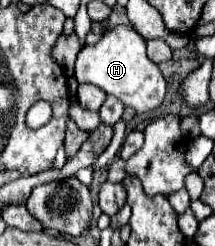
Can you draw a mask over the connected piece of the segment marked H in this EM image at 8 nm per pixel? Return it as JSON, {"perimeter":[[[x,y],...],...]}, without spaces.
{"perimeter":[[[131,26],[109,28],[101,40],[83,46],[75,60],[75,78],[81,84],[89,82],[99,86],[101,90],[119,98],[125,106],[131,106],[137,112],[155,110],[163,102],[167,88],[157,64],[153,64],[145,54],[143,36],[139,36]]]}

